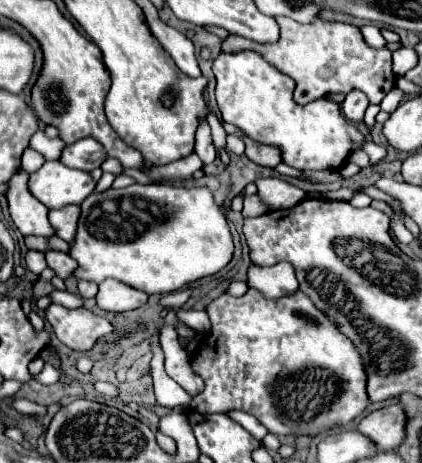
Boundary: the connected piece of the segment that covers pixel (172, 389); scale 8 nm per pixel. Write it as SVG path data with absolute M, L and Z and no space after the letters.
M157 336L151 340L153 346L153 360L151 360L151 376L153 376L153 384L155 384L155 396L157 396L157 404L167 406L167 408L187 408L191 406L191 396L173 380L167 376L165 368L163 368L163 350L159 346Z

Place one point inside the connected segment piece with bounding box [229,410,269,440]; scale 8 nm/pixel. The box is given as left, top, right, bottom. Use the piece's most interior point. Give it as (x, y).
(250, 423)

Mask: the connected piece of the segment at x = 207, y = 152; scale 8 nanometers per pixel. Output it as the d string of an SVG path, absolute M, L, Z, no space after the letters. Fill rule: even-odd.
M207 120L201 122L201 128L197 130L197 144L195 144L195 152L201 158L203 164L211 164L217 158L215 146L213 146L213 138L211 138L211 130Z

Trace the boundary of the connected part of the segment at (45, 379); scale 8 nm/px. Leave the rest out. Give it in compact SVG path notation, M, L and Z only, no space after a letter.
M45 362L45 368L43 368L43 372L34 378L39 380L41 384L45 384L45 386L51 386L51 384L55 384L55 382L59 380L59 370L57 370L57 366L55 366L55 364L51 364L51 362Z

